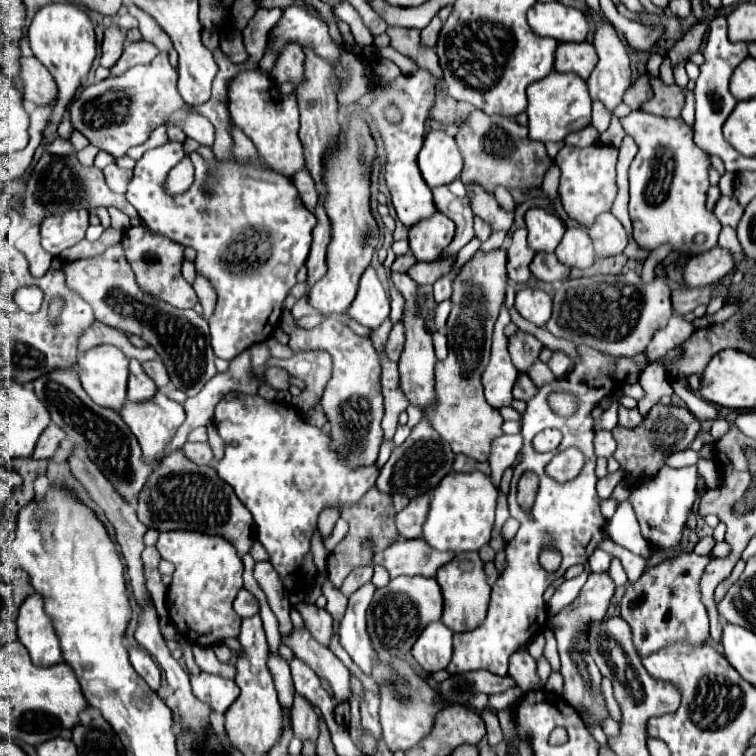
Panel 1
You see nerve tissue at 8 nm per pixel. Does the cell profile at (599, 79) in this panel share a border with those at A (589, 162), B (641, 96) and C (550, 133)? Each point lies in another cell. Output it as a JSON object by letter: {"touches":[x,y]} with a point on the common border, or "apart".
{"A":"apart","B":{"touches":[625,92]},"C":{"touches":[588,91]}}

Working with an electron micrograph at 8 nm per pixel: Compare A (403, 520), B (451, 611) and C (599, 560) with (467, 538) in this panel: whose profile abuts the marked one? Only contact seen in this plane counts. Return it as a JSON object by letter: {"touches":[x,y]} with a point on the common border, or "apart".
{"A":{"touches":[425,516]},"B":{"touches":[467,551]},"C":"apart"}

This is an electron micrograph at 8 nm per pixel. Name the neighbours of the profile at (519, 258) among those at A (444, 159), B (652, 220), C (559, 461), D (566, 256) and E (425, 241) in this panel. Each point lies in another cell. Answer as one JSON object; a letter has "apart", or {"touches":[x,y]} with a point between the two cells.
{"A":"apart","B":"apart","C":"apart","D":"apart","E":"apart"}

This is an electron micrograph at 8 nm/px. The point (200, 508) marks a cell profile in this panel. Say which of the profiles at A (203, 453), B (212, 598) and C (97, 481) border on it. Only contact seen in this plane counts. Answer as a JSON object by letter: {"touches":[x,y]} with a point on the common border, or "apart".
{"A":{"touches":[191,460]},"B":{"touches":[207,535]},"C":{"touches":[141,523]}}

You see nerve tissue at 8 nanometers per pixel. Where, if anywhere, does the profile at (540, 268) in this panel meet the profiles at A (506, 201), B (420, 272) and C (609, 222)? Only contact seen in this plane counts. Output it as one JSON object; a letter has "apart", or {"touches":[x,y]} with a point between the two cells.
{"A":"apart","B":"apart","C":"apart"}

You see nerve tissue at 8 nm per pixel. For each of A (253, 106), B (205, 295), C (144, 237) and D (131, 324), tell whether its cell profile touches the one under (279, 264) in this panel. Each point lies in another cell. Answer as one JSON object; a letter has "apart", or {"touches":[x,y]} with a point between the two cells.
{"A":{"touches":[279,172]},"B":{"touches":[213,289]},"C":{"touches":[167,237]},"D":{"touches":[210,337]}}

